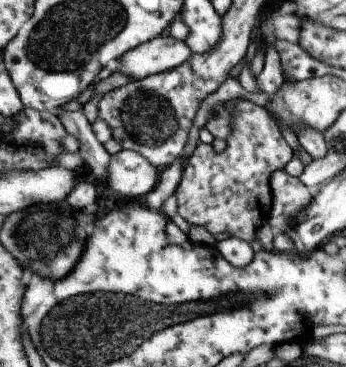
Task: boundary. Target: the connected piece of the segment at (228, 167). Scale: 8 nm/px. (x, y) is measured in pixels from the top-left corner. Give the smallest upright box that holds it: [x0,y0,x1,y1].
[175,99,294,244]

